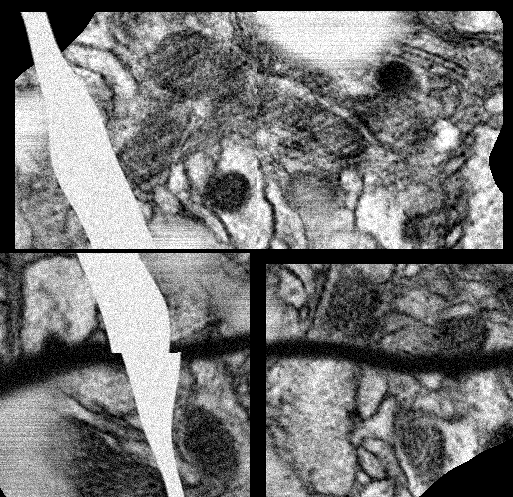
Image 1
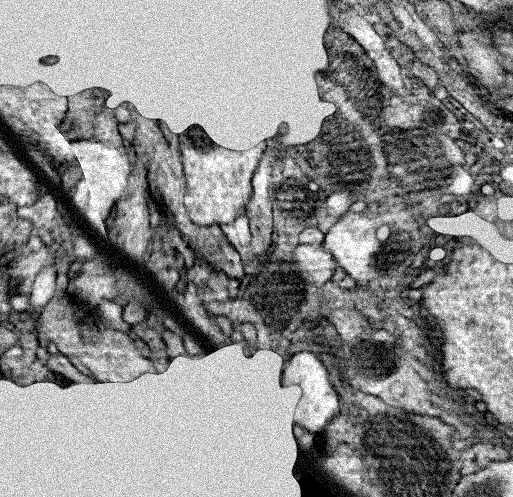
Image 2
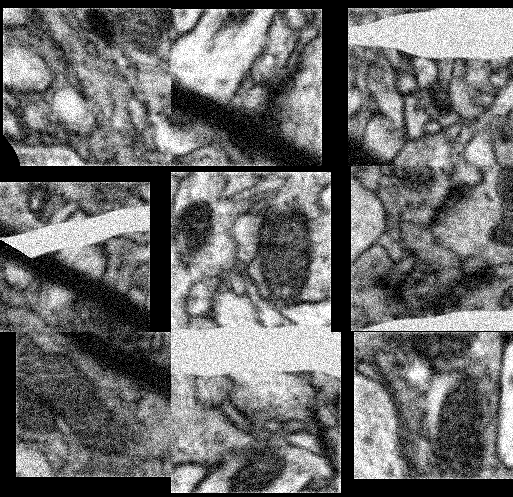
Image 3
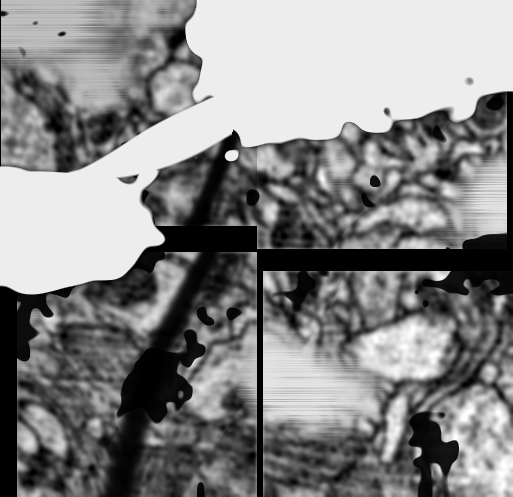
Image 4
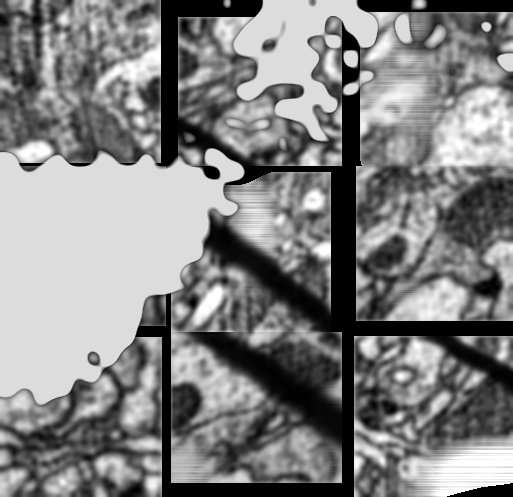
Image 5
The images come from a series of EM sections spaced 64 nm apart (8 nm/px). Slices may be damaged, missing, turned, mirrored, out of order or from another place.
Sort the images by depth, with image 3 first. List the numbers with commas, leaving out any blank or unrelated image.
3, 1, 2, 5, 4

